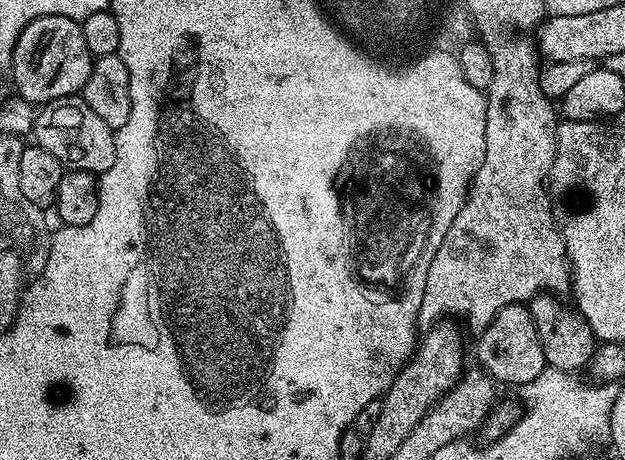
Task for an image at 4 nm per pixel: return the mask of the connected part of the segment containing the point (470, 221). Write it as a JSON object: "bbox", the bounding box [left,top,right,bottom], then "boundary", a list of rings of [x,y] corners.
{"bbox":[417,38,573,336],"boundary":[[[499,38],[495,46],[490,47],[490,52],[493,55],[493,80],[485,92],[485,160],[481,168],[477,168],[465,204],[461,212],[457,212],[457,220],[449,224],[449,232],[445,232],[445,240],[441,240],[441,248],[437,248],[437,256],[433,256],[429,267],[424,296],[419,301],[417,326],[423,332],[430,330],[436,322],[451,319],[467,322],[472,335],[478,336],[501,308],[530,303],[544,291],[567,296],[573,290],[571,264],[555,224],[551,195],[545,185],[555,159],[557,106],[539,87],[541,58],[536,43],[527,38]]]}

